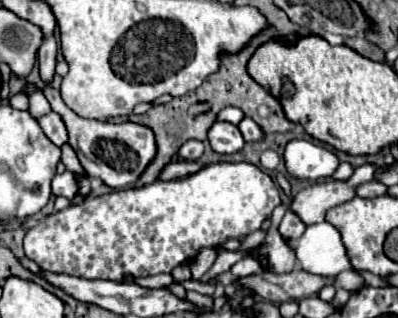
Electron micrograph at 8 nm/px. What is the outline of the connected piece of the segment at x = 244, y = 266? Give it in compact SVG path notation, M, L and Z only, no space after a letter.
M249 256L249 258L245 258L245 260L239 260L237 264L233 264L231 266L231 274L233 276L247 276L247 274L259 274L259 272L263 272L263 266L259 264L259 260L257 260L257 256Z

